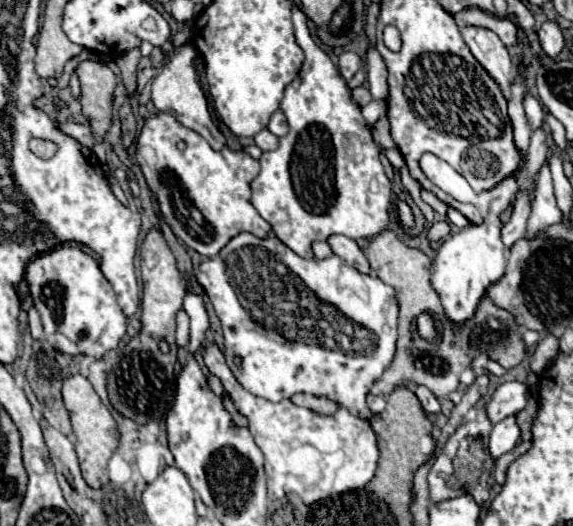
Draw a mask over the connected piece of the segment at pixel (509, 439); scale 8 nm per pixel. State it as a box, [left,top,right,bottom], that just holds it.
[488,417,520,459]

